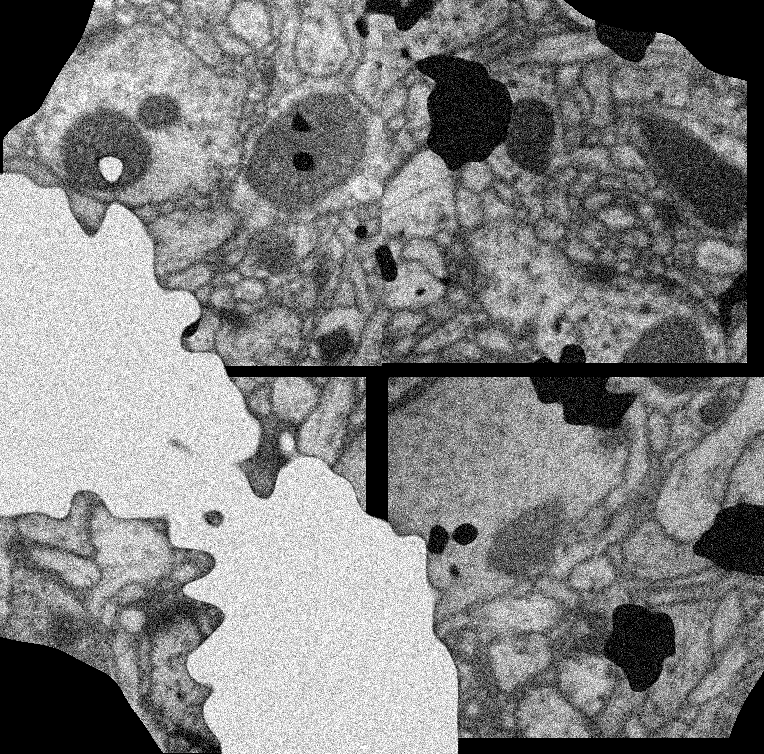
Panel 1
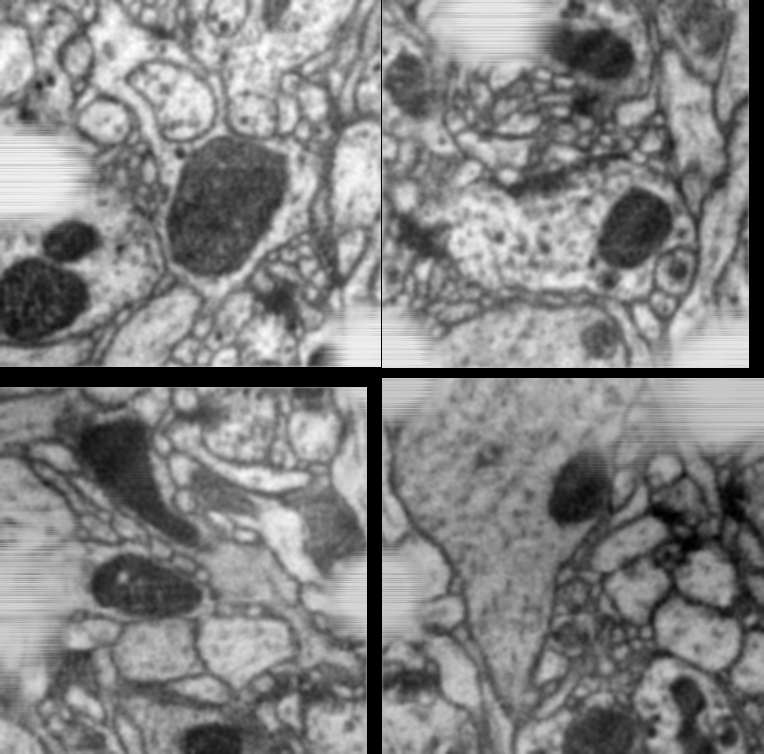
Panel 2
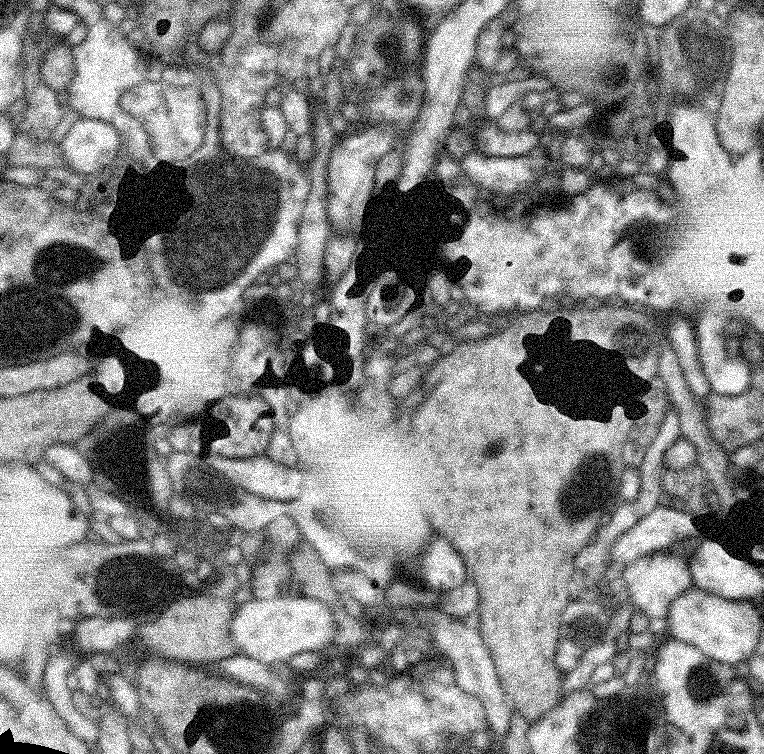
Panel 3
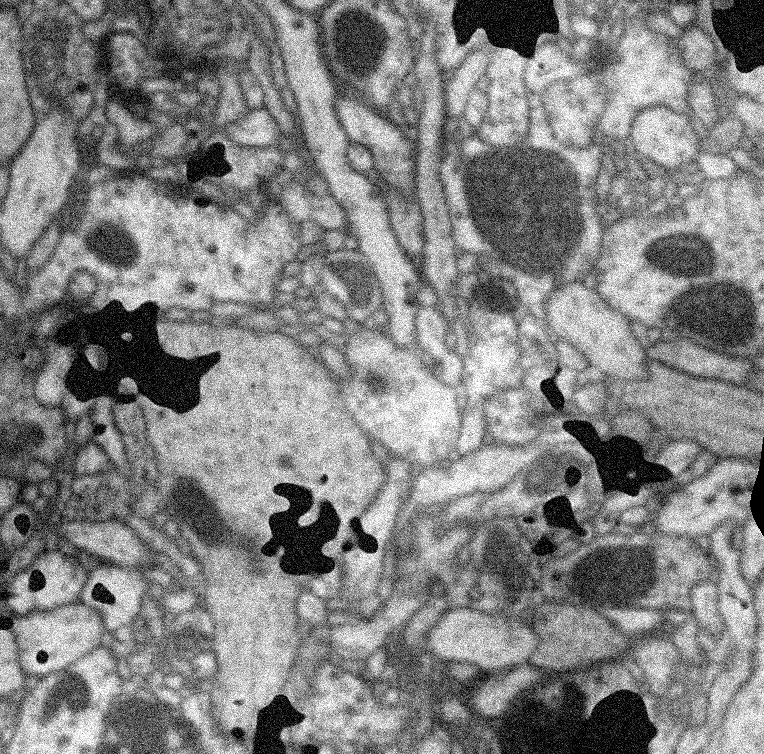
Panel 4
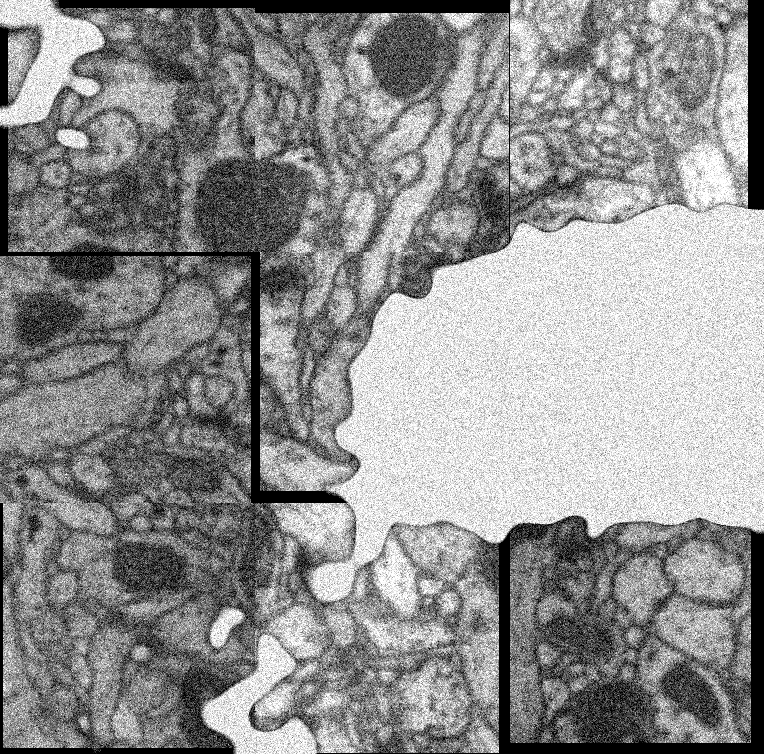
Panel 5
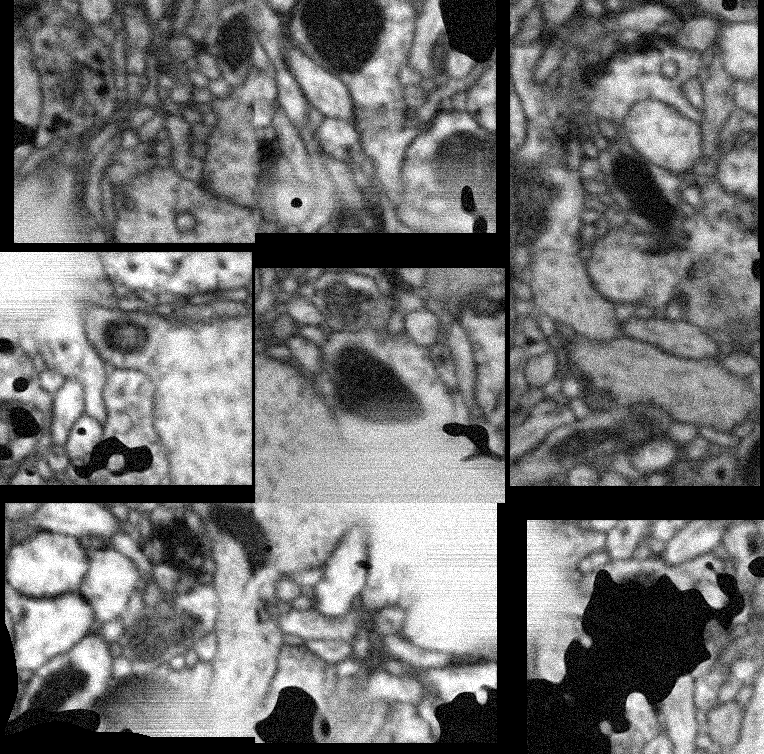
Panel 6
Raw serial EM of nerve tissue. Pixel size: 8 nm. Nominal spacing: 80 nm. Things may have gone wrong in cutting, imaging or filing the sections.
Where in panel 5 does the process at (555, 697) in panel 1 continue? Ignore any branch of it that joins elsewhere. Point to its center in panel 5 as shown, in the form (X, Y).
(705, 632)

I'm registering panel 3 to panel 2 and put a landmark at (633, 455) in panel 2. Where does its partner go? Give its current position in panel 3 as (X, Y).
(646, 444)

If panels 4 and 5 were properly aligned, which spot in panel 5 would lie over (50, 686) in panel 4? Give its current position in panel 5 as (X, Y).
(699, 674)

